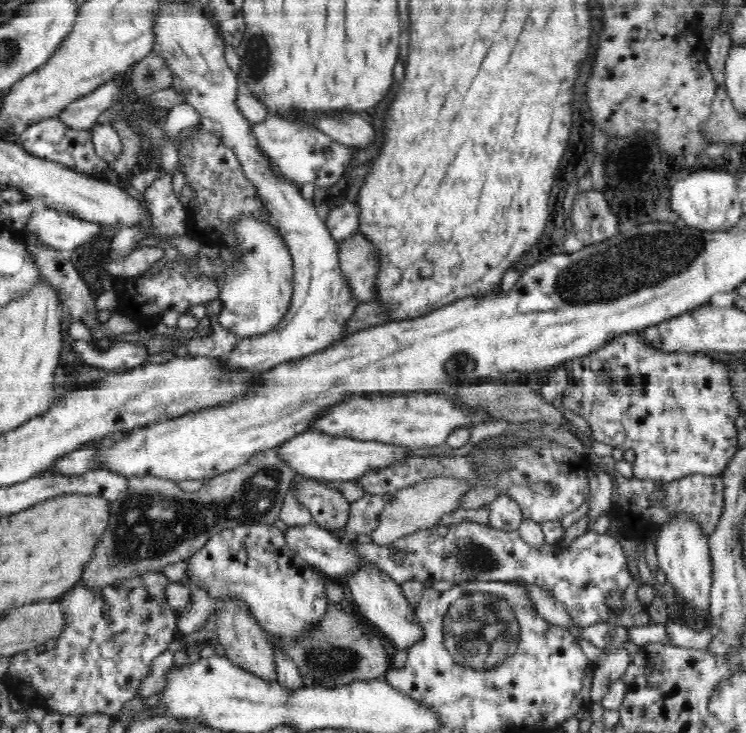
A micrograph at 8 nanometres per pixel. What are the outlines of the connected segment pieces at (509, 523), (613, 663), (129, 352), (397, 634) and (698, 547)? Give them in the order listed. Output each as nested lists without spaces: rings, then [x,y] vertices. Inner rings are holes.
[[[498,494],[494,502],[489,503],[489,526],[501,531],[517,530],[525,519],[520,505],[506,494]]]
[[[614,648],[614,650],[605,650],[607,653],[603,660],[596,665],[593,674],[593,684],[591,688],[591,702],[600,703],[610,690],[612,682],[622,678],[629,664],[630,651],[625,648]]]
[[[82,340],[74,342],[73,359],[82,360],[107,373],[123,373],[143,367],[150,356],[143,346],[128,342],[106,346],[105,350],[96,350]]]
[[[367,563],[364,569],[346,575],[348,588],[357,605],[357,612],[370,620],[386,638],[390,638],[396,650],[408,650],[410,646],[414,646],[418,640],[424,638],[424,627],[418,621],[416,606],[408,602],[401,585],[392,581],[381,570],[377,570],[374,563]]]
[[[676,510],[674,518],[668,524],[664,524],[658,534],[656,553],[659,568],[666,574],[666,581],[670,582],[677,591],[676,597],[682,598],[699,615],[710,619],[708,614],[713,568],[709,537],[702,533],[700,523],[690,518],[689,514],[682,514],[681,510]]]

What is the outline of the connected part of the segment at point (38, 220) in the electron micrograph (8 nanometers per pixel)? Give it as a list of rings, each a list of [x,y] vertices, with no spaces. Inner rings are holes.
[[[46,207],[32,213],[25,224],[24,233],[27,231],[39,238],[46,247],[74,251],[96,237],[100,225]]]

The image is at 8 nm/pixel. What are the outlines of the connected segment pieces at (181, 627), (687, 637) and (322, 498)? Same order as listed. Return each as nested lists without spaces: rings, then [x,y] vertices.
[[[187,580],[179,582],[190,589],[190,604],[186,606],[184,614],[176,617],[178,636],[184,636],[199,630],[210,620],[210,614],[215,612],[216,601],[205,590],[198,589],[198,586]]]
[[[669,619],[665,622],[665,627],[669,644],[684,648],[707,648],[716,633],[716,629],[711,625],[696,631],[682,624],[678,619]]]
[[[310,477],[294,478],[289,490],[290,494],[295,496],[298,502],[311,512],[311,520],[318,526],[332,532],[345,528],[344,517],[348,516],[349,509],[346,507],[348,502],[342,493],[320,483],[320,480]]]

